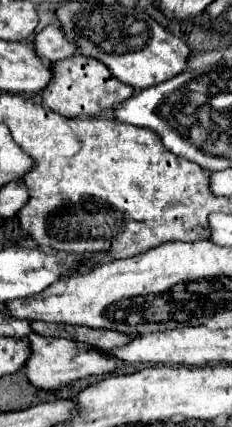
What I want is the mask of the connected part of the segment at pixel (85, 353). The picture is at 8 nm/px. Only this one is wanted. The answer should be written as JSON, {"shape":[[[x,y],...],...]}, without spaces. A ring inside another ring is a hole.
{"shape":[[[30,334],[28,336],[30,348],[32,348],[32,356],[26,362],[26,374],[28,380],[44,390],[58,390],[60,386],[78,380],[78,378],[86,378],[86,376],[98,376],[98,374],[112,374],[116,372],[118,364],[122,364],[120,358],[112,358],[104,352],[100,352],[98,348],[90,348],[84,342],[74,342],[74,340],[64,340],[64,338],[46,338],[46,336],[38,336],[38,334]]]}

